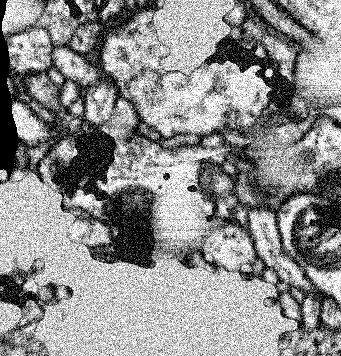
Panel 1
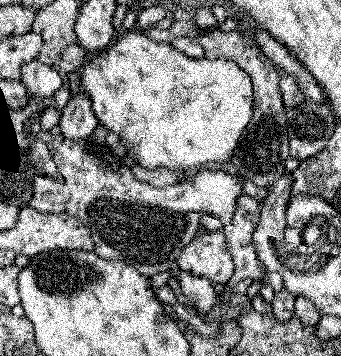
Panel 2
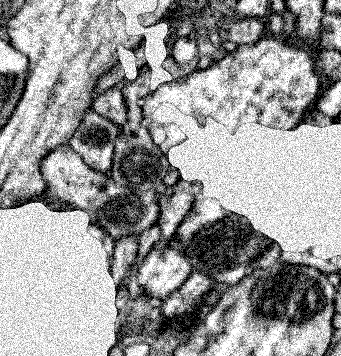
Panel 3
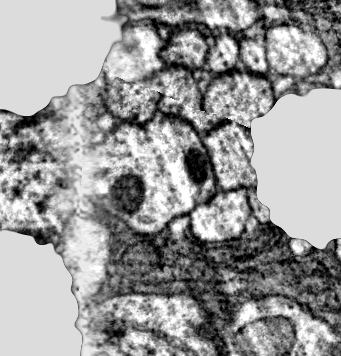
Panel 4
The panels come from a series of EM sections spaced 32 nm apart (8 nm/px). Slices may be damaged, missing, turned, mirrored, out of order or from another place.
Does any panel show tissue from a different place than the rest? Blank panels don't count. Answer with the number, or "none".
4

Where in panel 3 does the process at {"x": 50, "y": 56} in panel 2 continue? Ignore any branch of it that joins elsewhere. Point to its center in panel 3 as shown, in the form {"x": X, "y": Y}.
{"x": 340, "y": 33}

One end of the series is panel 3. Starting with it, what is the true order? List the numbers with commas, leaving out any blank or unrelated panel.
3, 1, 2

